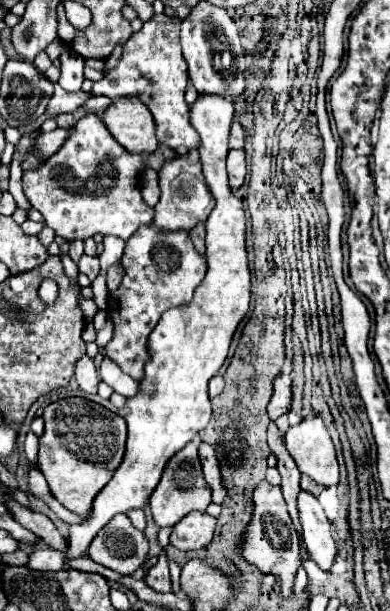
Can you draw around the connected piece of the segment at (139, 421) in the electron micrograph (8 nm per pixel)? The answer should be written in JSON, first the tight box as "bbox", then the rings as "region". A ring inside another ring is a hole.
{"bbox":[26,95,250,571],"region":[[[198,95],[198,99],[190,105],[190,125],[200,135],[198,151],[202,171],[216,201],[216,207],[206,219],[208,273],[196,289],[190,305],[168,309],[150,333],[150,361],[146,363],[146,375],[140,383],[140,391],[130,397],[126,407],[120,411],[128,423],[128,441],[122,463],[106,487],[96,495],[88,517],[82,523],[68,527],[66,549],[32,547],[26,567],[34,571],[62,571],[72,559],[82,557],[88,551],[96,533],[114,515],[144,509],[170,457],[174,457],[178,449],[186,447],[210,421],[212,407],[208,399],[208,381],[218,373],[228,357],[232,335],[242,317],[248,313],[250,303],[250,269],[244,243],[246,215],[242,201],[230,193],[226,175],[228,131],[232,117],[234,107],[226,97]]]}

